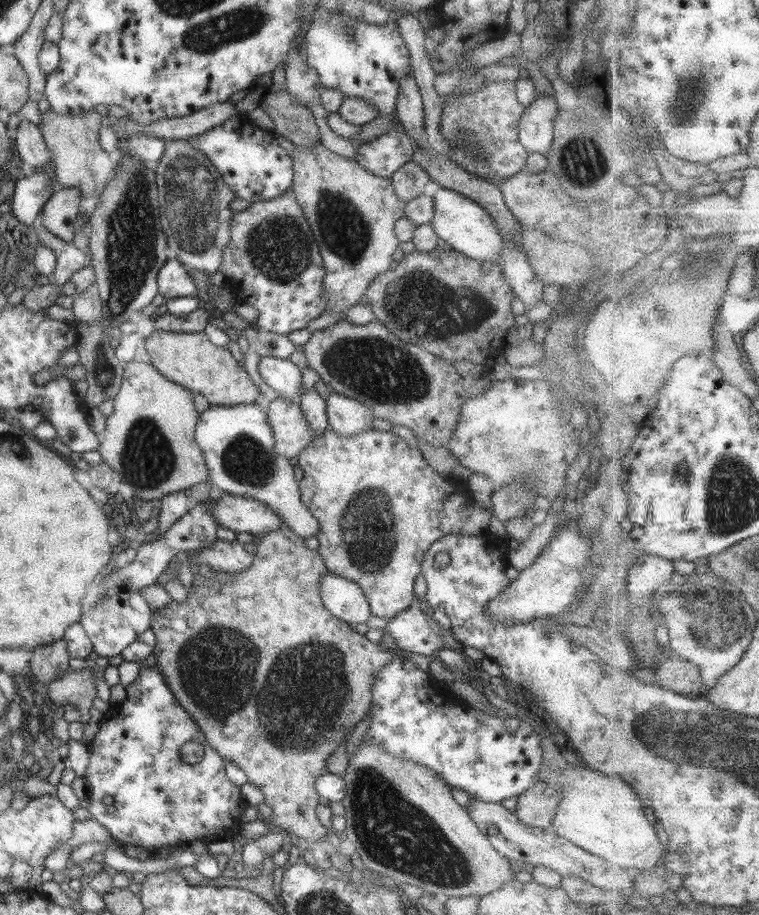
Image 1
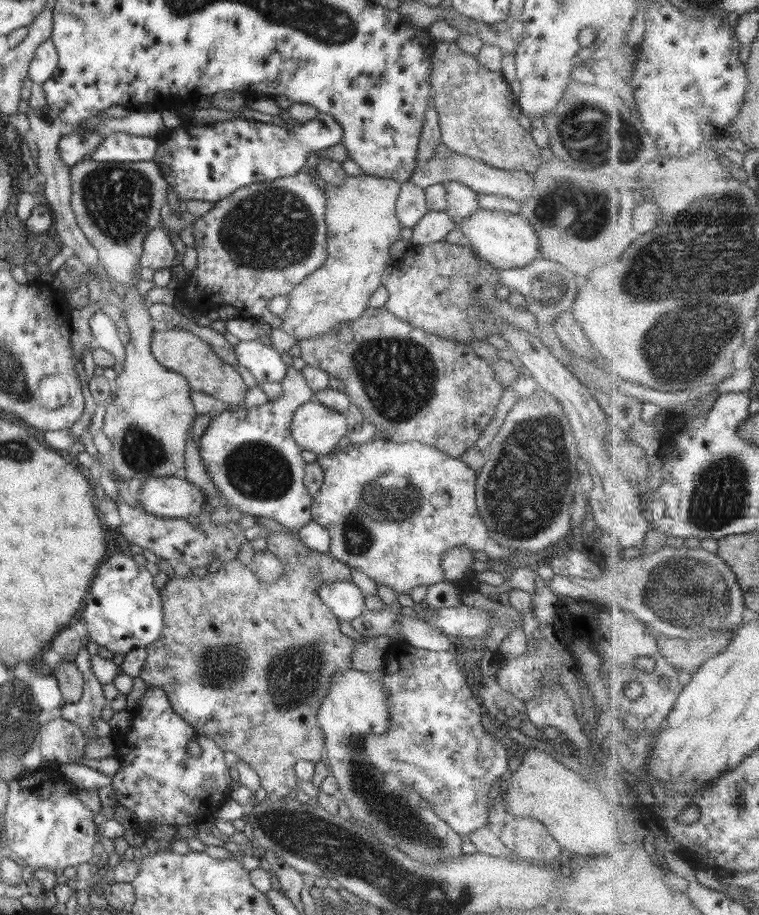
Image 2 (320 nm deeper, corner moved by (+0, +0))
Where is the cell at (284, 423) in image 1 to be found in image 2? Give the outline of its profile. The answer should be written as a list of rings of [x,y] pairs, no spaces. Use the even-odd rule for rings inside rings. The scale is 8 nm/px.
[[[311,400],[297,407],[290,429],[301,450],[327,455],[346,434],[347,421],[342,413]]]

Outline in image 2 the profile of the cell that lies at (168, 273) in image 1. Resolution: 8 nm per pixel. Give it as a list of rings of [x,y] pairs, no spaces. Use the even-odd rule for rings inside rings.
[[[161,225],[152,229],[146,236],[142,244],[142,256],[139,262],[139,269],[171,268],[172,260],[176,256],[175,249],[171,245],[171,240]]]

